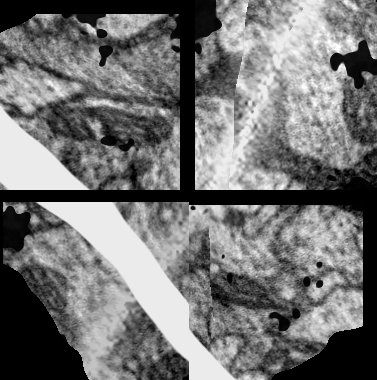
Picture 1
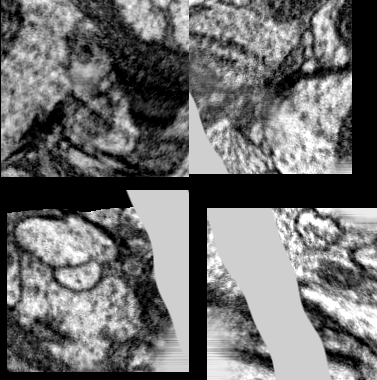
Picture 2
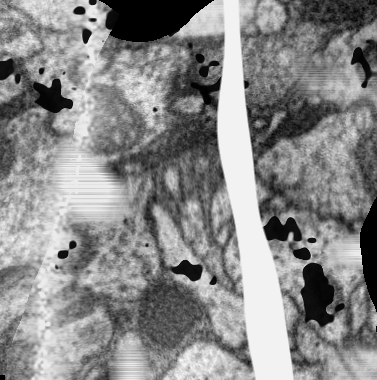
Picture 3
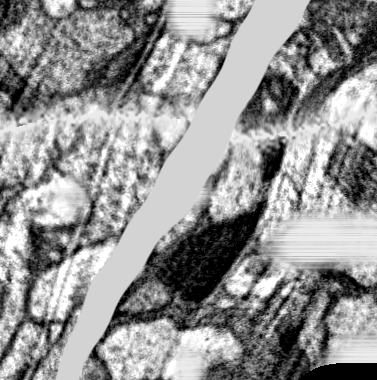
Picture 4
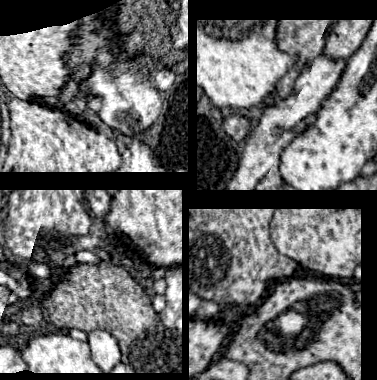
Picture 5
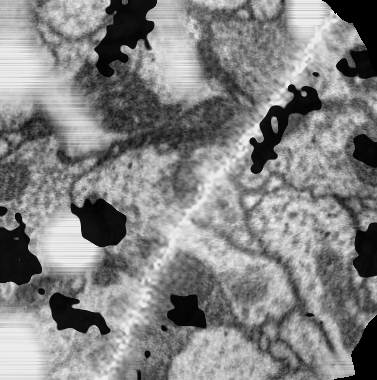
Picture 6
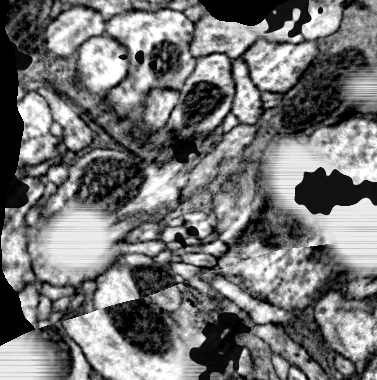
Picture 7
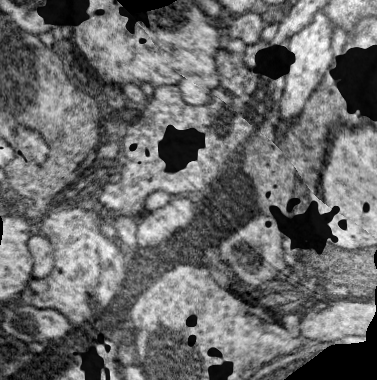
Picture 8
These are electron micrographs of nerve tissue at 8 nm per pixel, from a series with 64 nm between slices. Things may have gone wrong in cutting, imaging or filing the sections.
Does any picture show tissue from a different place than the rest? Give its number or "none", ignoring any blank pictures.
7

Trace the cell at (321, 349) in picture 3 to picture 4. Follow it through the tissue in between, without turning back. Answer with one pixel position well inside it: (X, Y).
(32, 342)

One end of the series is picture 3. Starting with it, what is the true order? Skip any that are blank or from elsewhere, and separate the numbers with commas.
3, 6, 5, 4, 2, 8, 1

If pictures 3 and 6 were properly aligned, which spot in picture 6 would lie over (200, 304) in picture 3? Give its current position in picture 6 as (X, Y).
(215, 281)

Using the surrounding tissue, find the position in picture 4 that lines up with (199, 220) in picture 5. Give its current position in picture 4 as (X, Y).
(372, 209)

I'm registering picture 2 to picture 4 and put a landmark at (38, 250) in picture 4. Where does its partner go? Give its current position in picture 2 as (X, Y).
(352, 276)

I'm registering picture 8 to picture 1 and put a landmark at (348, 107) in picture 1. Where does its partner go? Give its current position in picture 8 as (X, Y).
(182, 334)

